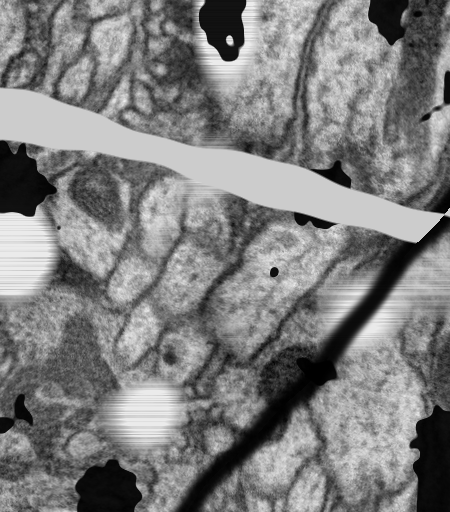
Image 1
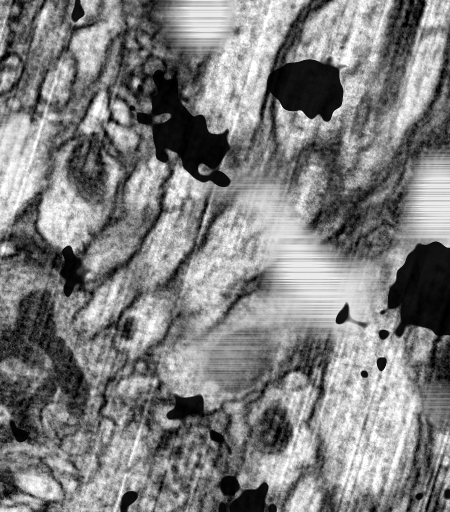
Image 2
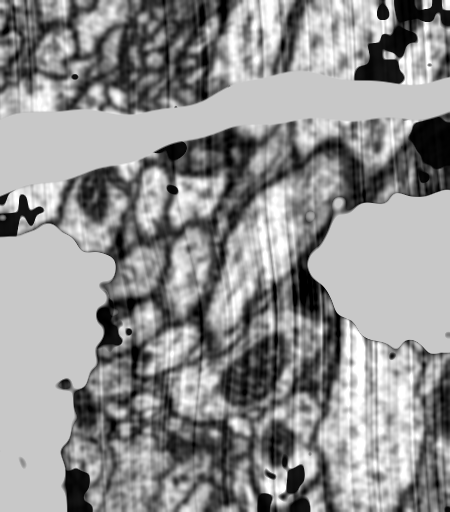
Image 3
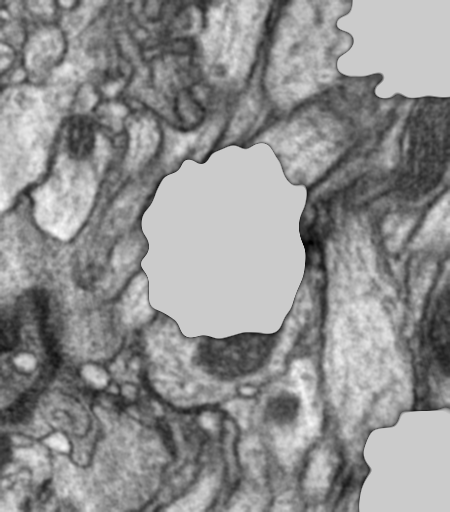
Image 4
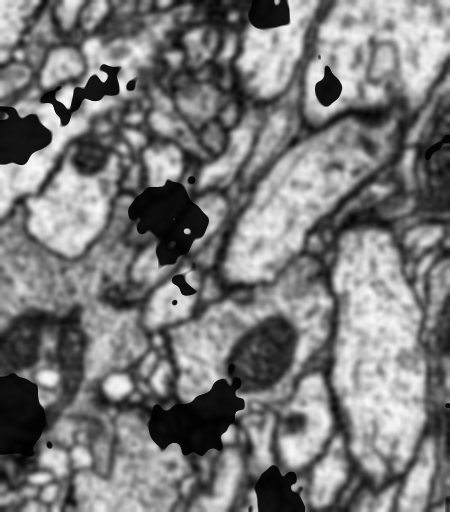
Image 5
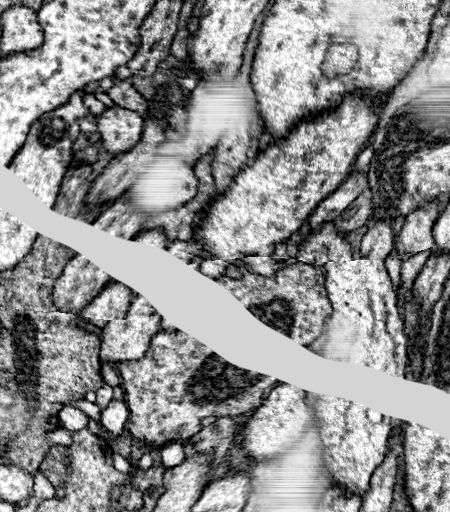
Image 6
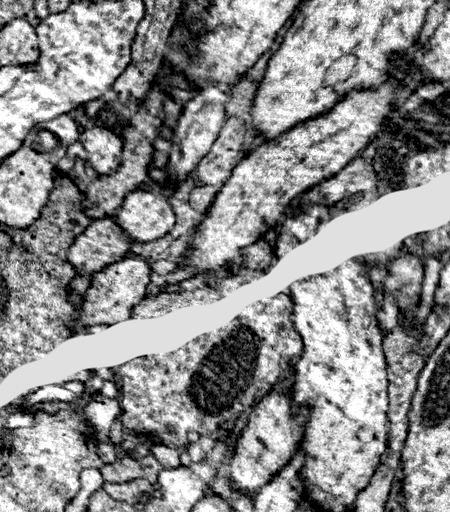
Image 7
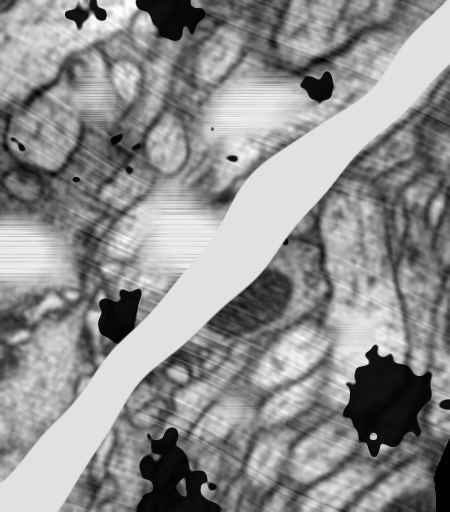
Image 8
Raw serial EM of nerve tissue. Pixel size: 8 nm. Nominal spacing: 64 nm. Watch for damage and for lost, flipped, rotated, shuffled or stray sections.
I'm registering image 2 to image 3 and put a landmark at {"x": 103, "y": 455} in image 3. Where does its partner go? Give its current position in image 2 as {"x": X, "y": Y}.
{"x": 93, "y": 430}

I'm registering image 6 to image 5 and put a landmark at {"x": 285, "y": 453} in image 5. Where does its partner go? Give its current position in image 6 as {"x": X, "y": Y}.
{"x": 247, "y": 455}

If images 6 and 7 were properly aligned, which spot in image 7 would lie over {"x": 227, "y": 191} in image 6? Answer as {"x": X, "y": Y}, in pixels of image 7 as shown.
{"x": 203, "y": 213}

